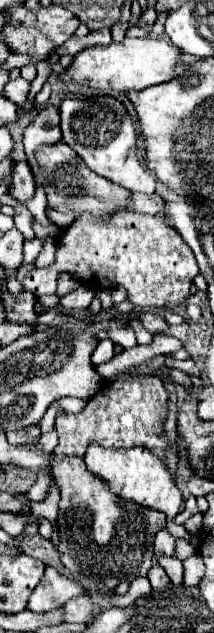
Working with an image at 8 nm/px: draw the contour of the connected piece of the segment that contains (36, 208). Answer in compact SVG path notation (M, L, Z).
M38 184L34 197L25 203L28 210L31 211L33 217L44 226L50 224L50 220L46 215L47 198L44 188Z

